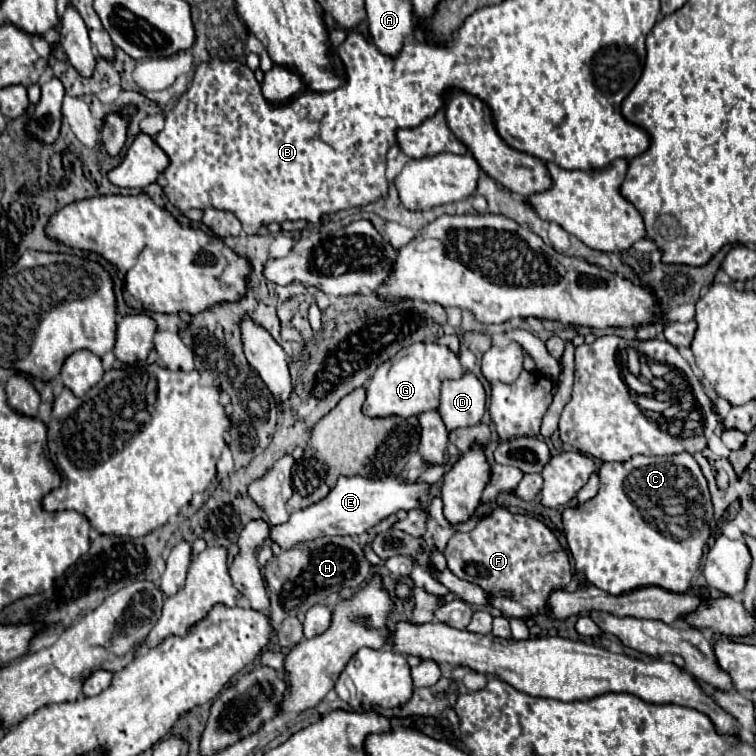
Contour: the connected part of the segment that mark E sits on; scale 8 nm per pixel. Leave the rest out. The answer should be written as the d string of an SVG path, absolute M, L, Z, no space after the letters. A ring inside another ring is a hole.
M340 477L336 487L318 503L298 509L290 513L286 523L274 525L270 529L270 541L280 545L282 551L292 549L298 543L308 543L318 537L326 535L360 535L366 529L374 527L388 515L396 513L398 509L410 511L418 507L422 495L430 491L428 485L422 483L402 483L400 479L386 477L386 479L366 479L366 477Z

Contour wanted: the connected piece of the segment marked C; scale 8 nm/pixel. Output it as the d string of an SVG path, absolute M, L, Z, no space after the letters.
M690 453L646 457L634 455L630 461L602 463L598 469L600 491L594 499L568 507L562 513L562 523L568 539L568 547L574 555L576 571L598 589L622 595L638 587L656 585L672 593L686 593L692 577L700 567L704 545L710 537L712 501L706 479Z

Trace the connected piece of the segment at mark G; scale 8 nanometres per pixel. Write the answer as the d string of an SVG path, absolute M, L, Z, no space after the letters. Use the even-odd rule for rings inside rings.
M414 343L376 369L370 385L366 387L362 411L368 417L412 417L430 409L438 409L440 383L444 379L460 379L464 373L466 369L458 361L458 355L448 347L438 343Z

